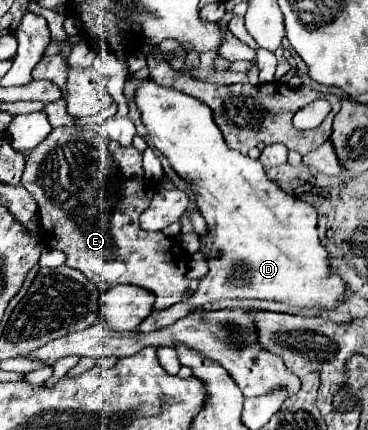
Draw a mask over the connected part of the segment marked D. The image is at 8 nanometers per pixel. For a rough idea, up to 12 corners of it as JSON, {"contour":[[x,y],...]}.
{"contour":[[144,81],[150,143],[194,191],[210,269],[192,299],[336,309],[318,213],[228,149],[196,97]]}

